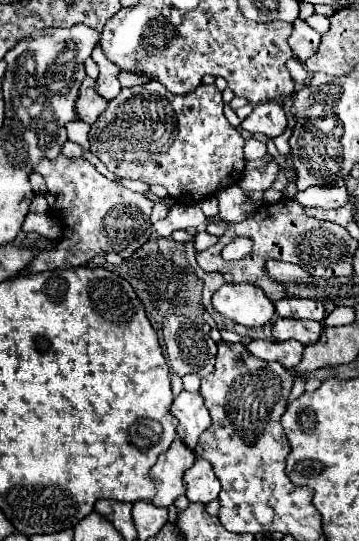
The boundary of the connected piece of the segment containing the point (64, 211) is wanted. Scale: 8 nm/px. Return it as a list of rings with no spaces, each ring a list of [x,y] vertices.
[[[55,158],[43,160],[35,172],[39,172],[47,182],[47,202],[51,214],[51,198],[55,210],[61,216],[63,238],[57,242],[55,252],[43,250],[29,264],[27,272],[43,272],[57,268],[75,268],[87,264],[93,256],[107,252],[117,252],[129,258],[139,246],[143,246],[151,236],[151,210],[153,202],[145,194],[131,192],[119,182],[107,180],[97,168],[85,158]]]

